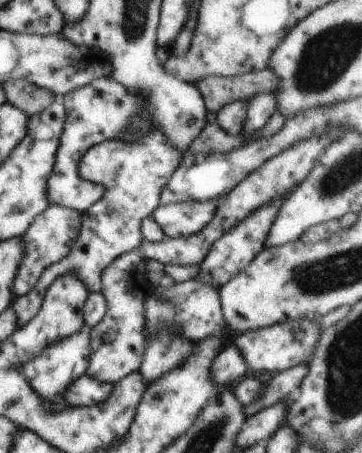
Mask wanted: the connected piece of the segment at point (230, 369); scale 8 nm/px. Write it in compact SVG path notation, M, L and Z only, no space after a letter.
M225 347L210 365L210 371L213 373L213 379L219 385L233 385L237 383L247 371L243 356L235 347Z

